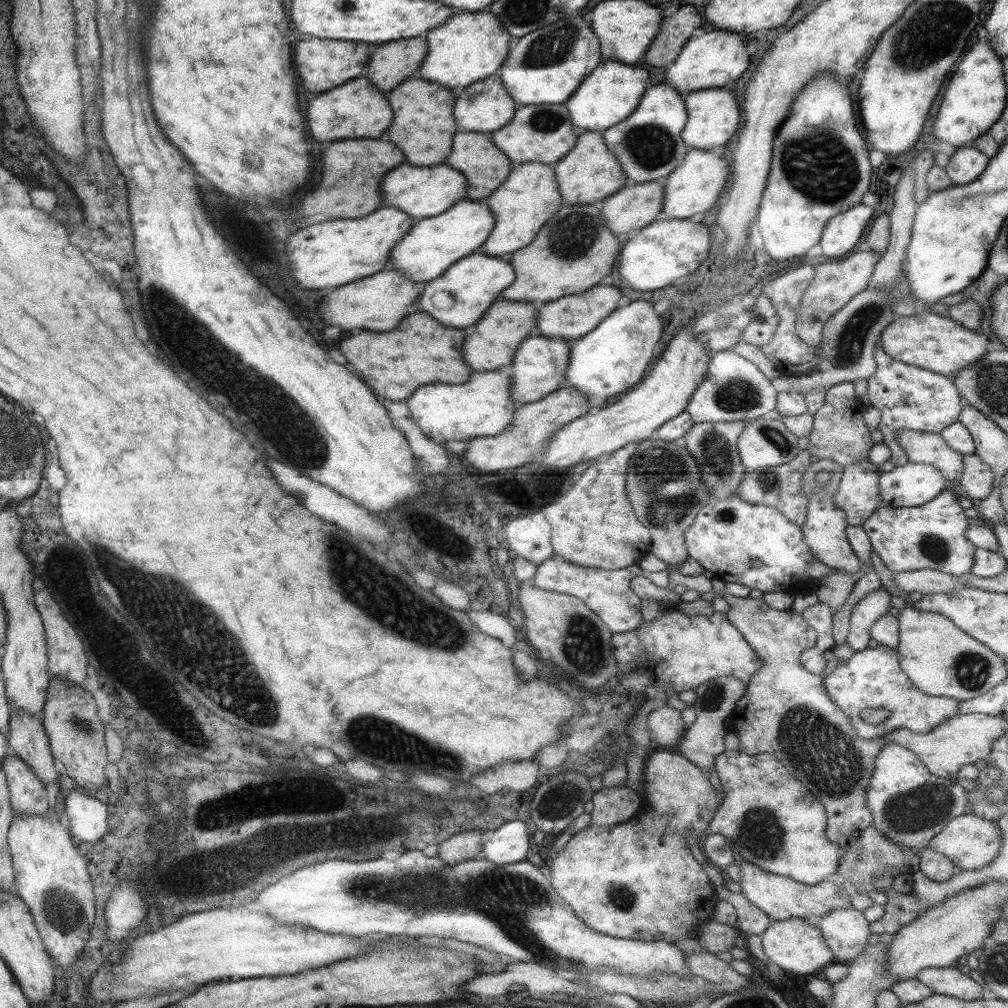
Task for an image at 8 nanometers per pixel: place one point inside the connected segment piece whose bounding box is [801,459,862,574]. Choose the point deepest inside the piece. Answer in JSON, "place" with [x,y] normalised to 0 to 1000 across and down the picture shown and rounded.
{"place":[817,526]}

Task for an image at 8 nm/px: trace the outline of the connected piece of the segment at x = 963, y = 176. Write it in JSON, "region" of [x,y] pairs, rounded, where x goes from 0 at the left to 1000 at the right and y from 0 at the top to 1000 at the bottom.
{"region":[[[953,145],[948,147],[938,168],[945,184],[963,183],[975,173],[981,158],[979,153],[967,145]]]}

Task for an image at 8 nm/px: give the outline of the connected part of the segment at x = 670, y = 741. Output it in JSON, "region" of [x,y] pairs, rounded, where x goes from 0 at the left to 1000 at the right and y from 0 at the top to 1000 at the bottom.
{"region":[[[663,699],[649,703],[642,710],[642,718],[649,740],[653,743],[671,740],[682,723],[682,719],[677,715],[676,706]]]}

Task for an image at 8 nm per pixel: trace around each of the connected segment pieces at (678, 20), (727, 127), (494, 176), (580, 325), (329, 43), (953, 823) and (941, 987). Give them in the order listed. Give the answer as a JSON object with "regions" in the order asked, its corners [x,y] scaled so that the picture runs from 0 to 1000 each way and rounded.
{"regions":[[[[694,3],[694,6],[681,4],[669,16],[658,18],[659,24],[641,52],[640,64],[662,67],[669,63],[687,36],[687,32],[696,26],[696,16]]],[[[702,87],[685,91],[680,97],[683,119],[677,130],[677,137],[684,147],[695,147],[698,149],[716,149],[718,143],[730,133],[734,123],[734,103],[730,93],[726,89],[716,87]]],[[[454,131],[450,135],[448,153],[441,161],[460,173],[462,183],[464,183],[463,196],[468,198],[483,197],[504,178],[504,173],[509,166],[509,161],[500,153],[500,150],[492,147],[492,143],[488,141],[487,133],[480,135],[476,131]]],[[[591,283],[575,292],[557,294],[555,297],[541,301],[533,309],[532,330],[547,335],[558,334],[566,340],[592,325],[595,320],[613,306],[617,290],[609,284]]],[[[300,40],[292,50],[294,69],[304,89],[308,91],[321,91],[341,83],[347,77],[359,73],[367,60],[367,46],[361,42],[345,42],[345,40]]],[[[958,807],[942,813],[937,823],[918,840],[938,847],[950,863],[970,863],[982,857],[993,842],[993,823],[987,814]]],[[[950,958],[937,960],[916,960],[908,968],[927,985],[945,988],[952,992],[972,992],[977,978],[955,966]]]]}

